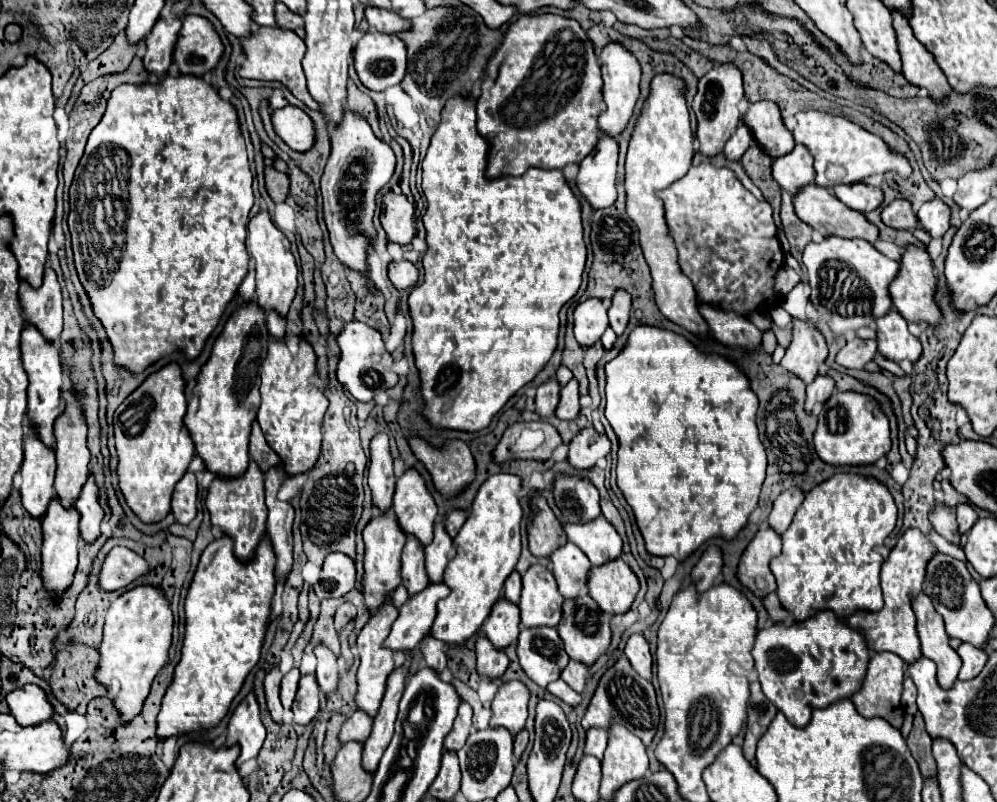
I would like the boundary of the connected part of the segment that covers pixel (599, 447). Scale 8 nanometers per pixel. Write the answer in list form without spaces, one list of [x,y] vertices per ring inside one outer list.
[[[595,428],[581,430],[569,444],[569,464],[575,470],[589,470],[599,458],[605,458],[611,448],[607,436],[599,436]]]

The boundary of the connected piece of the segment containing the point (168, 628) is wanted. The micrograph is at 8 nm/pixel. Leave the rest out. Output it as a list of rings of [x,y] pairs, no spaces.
[[[143,584],[123,592],[111,606],[105,618],[105,634],[99,646],[101,662],[97,668],[97,680],[105,686],[117,678],[121,682],[119,694],[113,698],[123,722],[129,722],[141,712],[141,706],[149,694],[149,686],[155,674],[167,664],[167,652],[173,634],[173,612],[165,592],[159,586]]]

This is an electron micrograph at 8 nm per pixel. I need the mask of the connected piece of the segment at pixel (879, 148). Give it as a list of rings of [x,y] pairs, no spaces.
[[[809,110],[809,112],[799,112],[795,118],[797,118],[797,126],[793,130],[793,138],[797,144],[807,146],[807,150],[811,152],[815,160],[817,186],[833,188],[835,184],[855,184],[873,174],[887,174],[887,172],[897,172],[901,178],[909,178],[913,174],[909,160],[901,152],[893,150],[877,134],[867,132],[865,128],[843,116]]]

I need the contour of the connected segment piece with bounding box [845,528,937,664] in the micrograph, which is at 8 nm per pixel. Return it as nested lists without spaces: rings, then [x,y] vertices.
[[[915,528],[907,530],[899,542],[893,546],[893,550],[889,552],[889,556],[885,558],[883,566],[881,566],[881,588],[883,588],[883,608],[879,612],[865,612],[865,610],[857,610],[851,616],[847,616],[847,624],[855,630],[861,630],[869,644],[871,650],[875,652],[893,652],[897,656],[901,656],[907,664],[917,660],[921,656],[921,648],[919,648],[919,636],[915,630],[915,612],[911,608],[911,600],[921,594],[921,584],[925,578],[925,564],[927,560],[931,560],[931,556],[937,552],[935,546],[929,544],[927,536]]]

